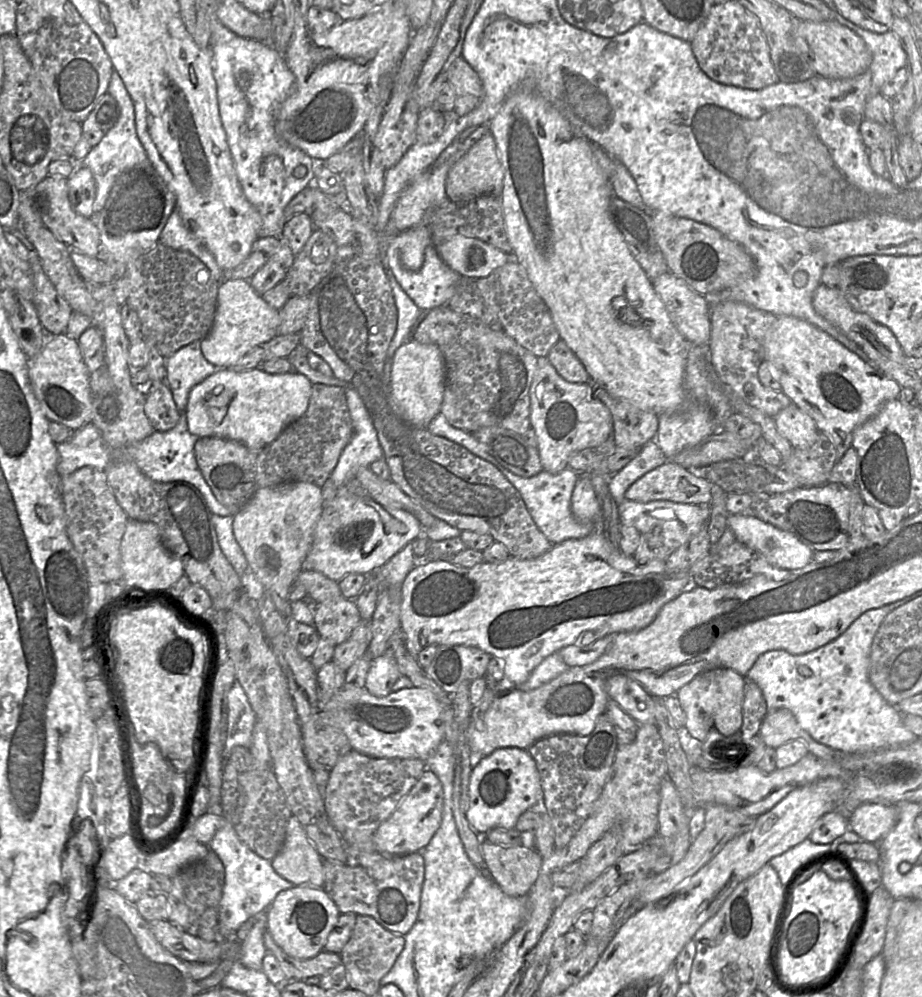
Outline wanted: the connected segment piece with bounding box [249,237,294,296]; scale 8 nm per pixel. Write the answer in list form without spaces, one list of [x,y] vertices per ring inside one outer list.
[[[284,237],[279,238],[277,251],[266,264],[258,270],[249,282],[259,296],[274,288],[286,276],[294,261],[294,255]]]

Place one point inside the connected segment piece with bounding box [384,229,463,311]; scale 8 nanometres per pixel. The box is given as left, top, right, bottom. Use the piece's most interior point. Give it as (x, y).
(434, 284)

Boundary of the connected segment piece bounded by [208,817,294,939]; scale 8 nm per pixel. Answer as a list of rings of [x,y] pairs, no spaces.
[[[224,817],[223,825],[217,830],[208,847],[220,858],[225,870],[222,897],[217,908],[217,931],[220,939],[233,938],[244,922],[269,907],[281,891],[294,886],[276,873],[271,861],[260,857],[245,845]]]

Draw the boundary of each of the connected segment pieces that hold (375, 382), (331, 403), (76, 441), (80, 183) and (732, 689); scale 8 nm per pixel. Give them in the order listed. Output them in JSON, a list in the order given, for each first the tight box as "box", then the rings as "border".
[{"box":[299,255,553,560],"border":[[[354,255],[338,260],[310,292],[309,299],[306,321],[299,333],[300,344],[325,360],[334,377],[350,384],[359,394],[376,429],[390,480],[435,518],[461,531],[491,535],[507,548],[510,557],[528,560],[549,551],[553,544],[535,525],[518,490],[493,464],[455,442],[432,435],[426,428],[408,423],[393,408],[390,390],[383,385],[382,377],[387,350],[397,328],[397,309],[380,259]]]},{"box":[194,384,352,515],"border":[[[312,384],[312,393],[304,415],[288,425],[269,445],[259,450],[248,449],[240,442],[221,437],[201,437],[194,446],[198,467],[216,499],[235,515],[261,488],[286,482],[308,482],[319,488],[331,476],[342,451],[352,436],[352,421],[347,406],[345,388],[325,384]]]},{"box":[56,423,112,476],"border":[[[92,423],[73,431],[72,436],[56,445],[59,461],[57,470],[66,476],[83,466],[105,472],[112,459],[112,449],[101,431]]]},{"box":[68,164,96,218],"border":[[[78,164],[68,178],[68,199],[72,209],[87,218],[94,218],[93,204],[96,197],[96,182],[91,170]]]},{"box":[676,667,744,743],"border":[[[723,667],[704,671],[680,688],[676,694],[686,714],[685,738],[690,743],[702,743],[712,728],[724,736],[734,735],[743,723],[744,688],[744,676]]]}]

